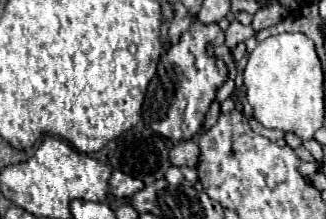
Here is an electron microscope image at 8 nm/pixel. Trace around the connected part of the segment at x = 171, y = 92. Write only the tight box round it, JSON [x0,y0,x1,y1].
[143,18,229,142]

